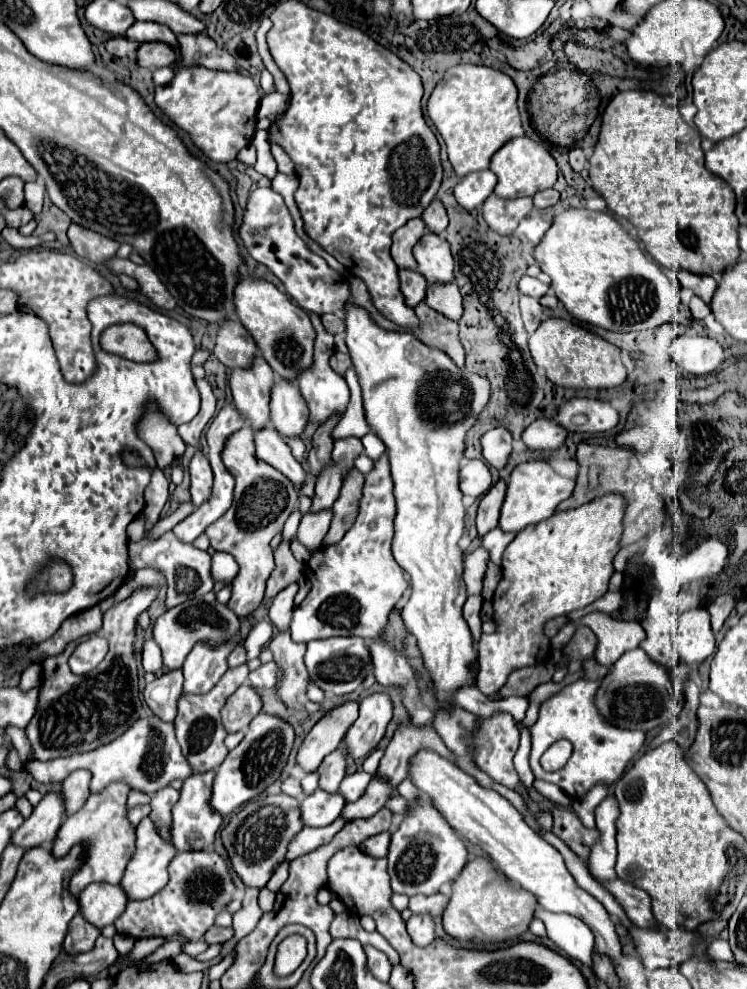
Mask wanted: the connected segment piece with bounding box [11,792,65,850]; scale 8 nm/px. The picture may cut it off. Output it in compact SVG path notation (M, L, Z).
M49 792L33 808L33 814L23 822L23 826L15 830L15 834L11 836L11 844L17 844L25 850L41 844L51 844L63 820L65 820L63 798L59 792Z

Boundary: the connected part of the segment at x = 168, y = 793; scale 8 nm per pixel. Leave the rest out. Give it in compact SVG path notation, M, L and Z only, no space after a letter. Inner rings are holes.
M171 786L159 790L153 794L149 806L149 818L155 822L155 828L159 830L159 836L165 838L165 842L171 844L171 808L179 800L179 792Z

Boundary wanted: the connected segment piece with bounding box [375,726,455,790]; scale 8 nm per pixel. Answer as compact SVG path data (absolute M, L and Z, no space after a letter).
M401 726L393 740L389 742L385 756L379 762L379 770L375 772L377 778L383 778L389 782L391 790L395 790L405 778L407 778L407 768L409 768L409 758L419 752L421 748L433 748L437 754L443 758L455 762L455 754L443 746L443 740L435 734L433 728L415 728L415 726Z

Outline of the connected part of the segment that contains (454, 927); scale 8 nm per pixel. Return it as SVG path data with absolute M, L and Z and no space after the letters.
M489 858L471 860L453 882L451 900L443 912L443 928L449 936L463 942L507 942L527 932L537 900L519 884L503 878Z

